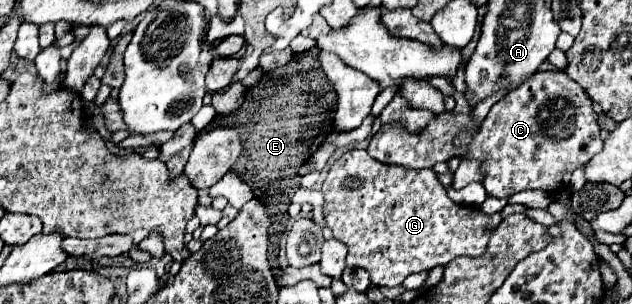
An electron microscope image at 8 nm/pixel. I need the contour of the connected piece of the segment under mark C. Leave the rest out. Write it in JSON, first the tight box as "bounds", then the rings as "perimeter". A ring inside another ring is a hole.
{"bounds":[467,71,603,199],"perimeter":[[[537,71],[521,87],[513,89],[505,99],[491,107],[489,115],[483,119],[479,135],[471,141],[471,153],[467,153],[467,159],[483,161],[483,185],[491,197],[501,199],[525,189],[543,189],[549,193],[567,189],[571,173],[601,149],[603,141],[599,137],[597,113],[583,87],[561,71]]]}

